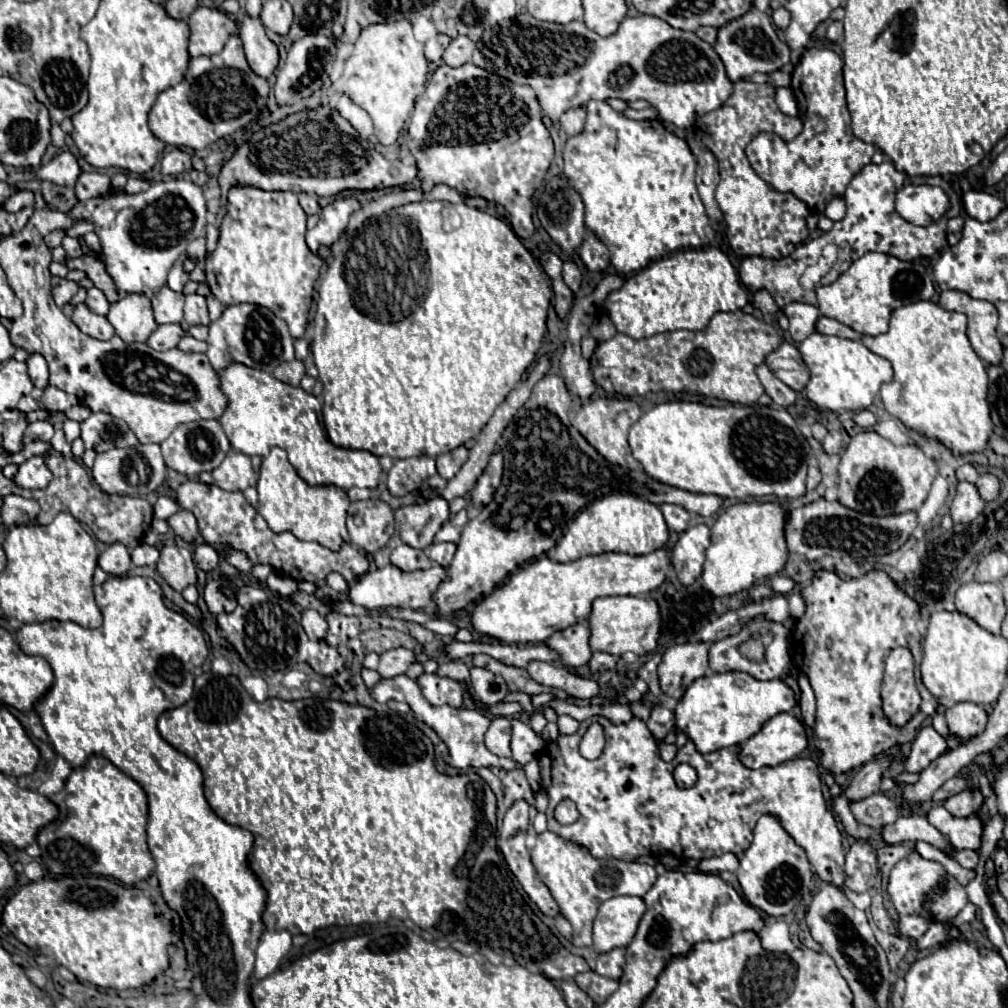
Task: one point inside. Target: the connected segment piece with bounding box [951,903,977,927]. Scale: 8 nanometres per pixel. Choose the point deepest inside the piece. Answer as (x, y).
(968, 913)

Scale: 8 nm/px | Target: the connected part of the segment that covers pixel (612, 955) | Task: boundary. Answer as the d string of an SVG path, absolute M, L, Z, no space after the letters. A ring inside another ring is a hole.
M619 947L619 949L613 949L609 953L601 953L597 957L595 971L599 975L611 977L611 979L619 979L621 973L623 973L623 965L625 965L625 949Z

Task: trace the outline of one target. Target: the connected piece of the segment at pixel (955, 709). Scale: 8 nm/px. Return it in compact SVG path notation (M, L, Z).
M957 703L945 711L949 733L959 739L969 739L985 729L987 711L975 703Z

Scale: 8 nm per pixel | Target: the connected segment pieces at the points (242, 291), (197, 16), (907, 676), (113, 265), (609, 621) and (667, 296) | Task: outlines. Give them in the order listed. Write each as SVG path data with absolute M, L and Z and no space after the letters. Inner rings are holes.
M235 185L229 191L229 213L223 219L221 235L217 249L205 257L205 283L209 285L211 293L225 305L237 305L237 303L255 303L261 307L269 307L279 319L285 319L289 333L293 339L301 339L307 329L309 321L309 307L313 297L313 283L317 279L317 273L323 265L323 259L313 255L309 247L305 245L305 211L297 203L297 193L293 191L261 191L257 187L245 187ZM247 201L255 203L255 207L247 209ZM249 213L247 221L241 221L241 217Z
M197 7L187 19L189 25L189 55L215 55L223 49L229 35L237 33L235 21L225 13L209 7Z
M893 649L887 657L883 677L883 711L893 725L905 725L917 711L921 695L915 687L913 657L909 649Z
M167 179L167 183L157 181L151 183L151 187L145 193L135 193L135 195L123 189L103 193L93 199L79 201L75 207L71 207L67 215L73 217L75 221L89 221L95 225L95 233L101 239L99 257L105 261L107 273L115 281L117 289L121 293L145 293L149 295L149 299L155 299L157 291L167 283L167 273L173 267L173 263L179 259L179 255L185 253L187 245L193 239L205 235L205 227L207 227L205 221L207 209L205 209L205 197L201 187L183 179Z
M601 597L593 603L591 613L591 649L605 651L611 655L621 657L623 653L631 651L635 655L647 655L657 647L659 633L661 633L661 613L655 599L643 597Z
M705 247L678 250L635 273L619 291L613 291L605 299L605 309L619 333L643 339L677 329L705 329L717 311L743 309L747 303L747 291L739 283L739 275L727 255L717 247Z

